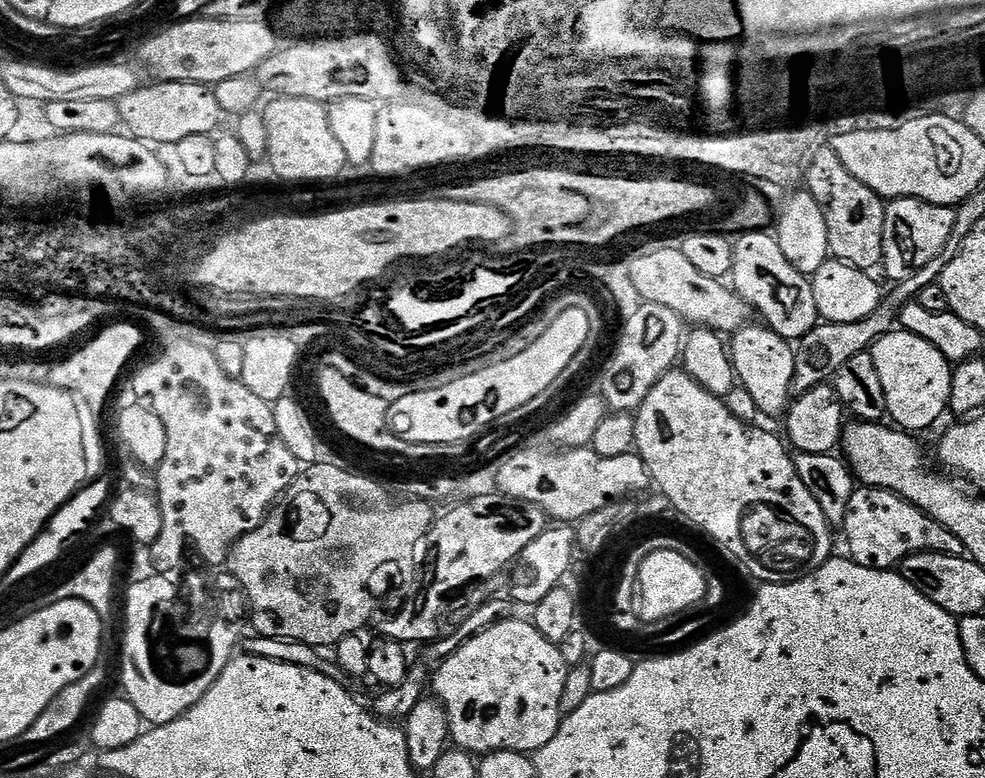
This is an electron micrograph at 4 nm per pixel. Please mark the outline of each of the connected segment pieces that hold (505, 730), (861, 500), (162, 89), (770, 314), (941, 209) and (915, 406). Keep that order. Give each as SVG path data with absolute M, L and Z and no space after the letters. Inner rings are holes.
M515 618L498 621L454 650L438 664L431 677L430 688L432 692L436 691L433 692L435 699L448 712L451 739L455 747L473 754L494 751L534 754L539 748L546 746L546 742L550 742L550 738L554 738L556 731L560 729L562 715L559 703L569 669L557 645L542 638L539 630L527 619Z
M857 487L846 506L842 525L844 540L848 543L847 555L858 566L877 568L883 572L895 569L907 556L919 552L941 552L951 556L965 555L958 534L950 534L930 514L914 506L906 498L881 488Z
M169 80L155 83L138 87L118 101L121 125L132 139L145 141L152 146L177 144L182 142L182 138L194 138L194 134L212 136L217 131L215 128L219 126L220 119L225 119L226 114L209 85Z
M771 231L746 232L735 241L730 284L749 307L761 316L759 319L784 340L799 342L803 336L810 334L810 330L814 330L820 320L811 279L790 266L786 254L782 254L782 246Z
M902 198L884 209L884 263L892 282L910 278L926 266L946 246L955 226L957 209L943 204L927 204L925 200Z
M893 330L878 338L870 351L882 390L886 390L888 416L895 427L909 434L921 434L931 424L938 423L943 412L949 411L953 365L938 346L926 342L926 338L918 338L918 334Z

